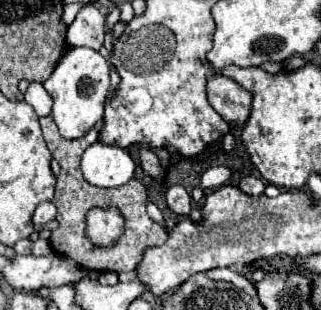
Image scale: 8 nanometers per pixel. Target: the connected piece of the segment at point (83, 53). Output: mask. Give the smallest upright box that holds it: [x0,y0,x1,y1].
[43,47,109,139]

